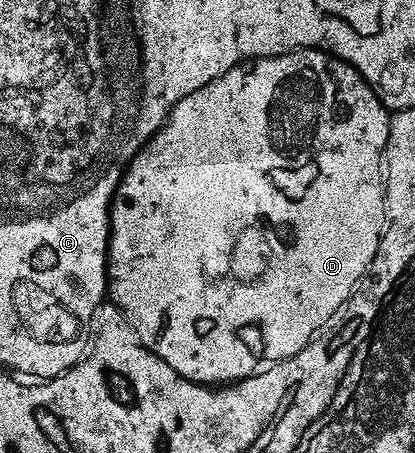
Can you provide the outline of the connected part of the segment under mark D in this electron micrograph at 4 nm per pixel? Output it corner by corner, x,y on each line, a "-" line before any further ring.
292,50
284,54
275,54
272,58
259,58
253,64
243,65
241,68
231,68
221,77
199,85
195,98
183,102
178,114
173,116
169,127
162,133
158,142
150,147
141,157
137,157
132,172
126,178
126,186
117,197
114,205
113,217
115,219
114,253
112,269
112,296
115,307
124,315
125,321
138,333
138,341
154,351
158,358
168,364
178,374
190,374
193,378
234,378
234,374
246,374
262,354
266,354
268,361
274,363
274,354
283,354
287,358
295,358
299,352
315,341
314,333
325,322
330,321
342,308
347,305
354,291
358,288
366,273
374,263
378,254
378,245
382,242
384,233
384,219
386,218
386,191
384,189
384,155
386,141
390,138
391,115
384,105
383,99
374,92
373,86
358,73
357,70
346,65
345,62
329,55
325,50

